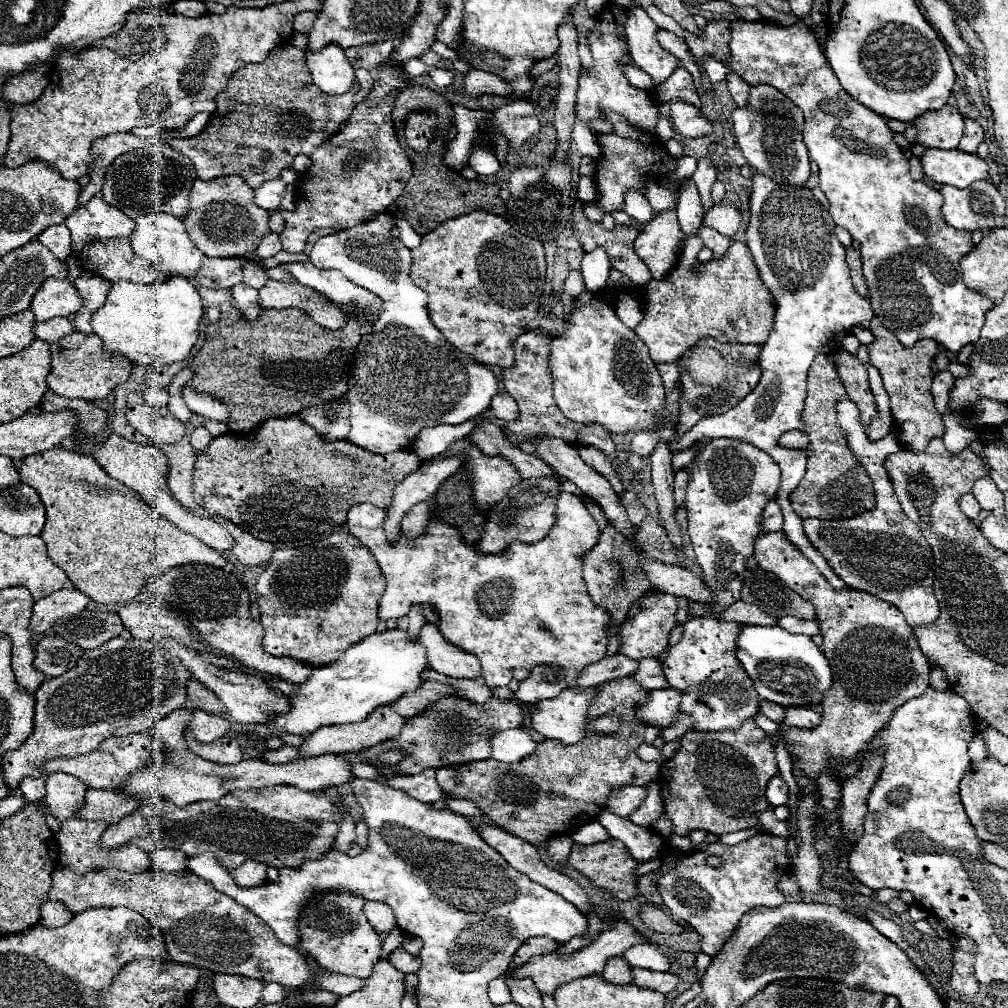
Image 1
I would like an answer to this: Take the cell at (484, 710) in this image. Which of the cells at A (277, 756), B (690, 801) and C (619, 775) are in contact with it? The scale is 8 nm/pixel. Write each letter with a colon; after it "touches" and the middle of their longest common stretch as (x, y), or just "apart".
A: touches (387, 740)
B: apart
C: touches (463, 763)

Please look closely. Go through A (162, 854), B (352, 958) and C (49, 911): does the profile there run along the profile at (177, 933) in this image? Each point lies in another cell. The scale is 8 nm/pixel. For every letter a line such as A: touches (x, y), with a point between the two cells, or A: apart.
A: touches (168, 871)
B: touches (342, 973)
C: touches (63, 905)

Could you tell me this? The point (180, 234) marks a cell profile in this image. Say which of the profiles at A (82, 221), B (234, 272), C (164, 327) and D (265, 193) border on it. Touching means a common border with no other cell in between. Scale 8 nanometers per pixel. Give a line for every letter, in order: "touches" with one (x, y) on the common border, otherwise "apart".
A: touches (133, 228)
B: touches (199, 268)
C: touches (181, 275)
D: apart

